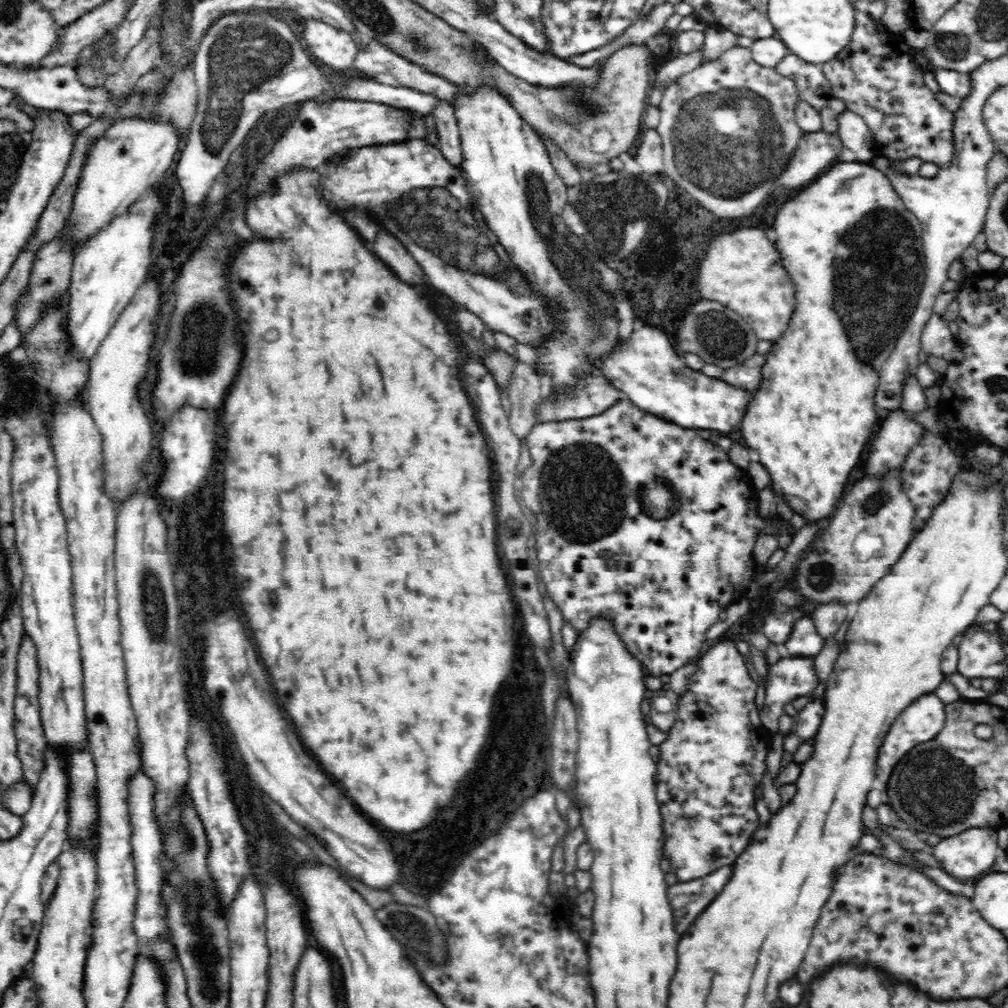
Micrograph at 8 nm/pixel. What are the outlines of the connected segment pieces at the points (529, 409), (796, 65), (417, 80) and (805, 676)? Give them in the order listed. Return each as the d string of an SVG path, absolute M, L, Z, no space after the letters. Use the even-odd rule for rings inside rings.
M514 362L508 392L510 395L510 428L518 437L527 436L538 423L533 415L535 404L541 399L540 376L528 364Z
M790 53L775 69L780 75L791 77L795 81L799 98L815 108L818 113L830 106L830 100L833 98L832 85L824 76L822 64L810 64Z
M375 40L368 42L368 50L356 54L354 65L358 68L359 73L368 75L373 79L387 80L395 83L397 86L411 88L420 92L430 93L436 95L440 99L450 101L457 95L460 89L464 89L463 85L452 84L444 77L434 76L427 73L414 63L410 63L405 58L394 54L389 48L382 44L378 44Z
M782 656L777 664L768 668L765 684L766 697L761 708L760 718L762 724L771 732L778 732L778 717L784 713L784 704L792 702L796 698L809 696L814 694L814 690L818 688L820 679L814 667L814 657L792 657Z

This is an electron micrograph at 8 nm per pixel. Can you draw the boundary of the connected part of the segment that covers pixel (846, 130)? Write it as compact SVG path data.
M845 110L841 117L837 117L839 137L846 148L855 154L855 160L860 163L871 164L876 151L876 142L870 135L867 124L853 112Z

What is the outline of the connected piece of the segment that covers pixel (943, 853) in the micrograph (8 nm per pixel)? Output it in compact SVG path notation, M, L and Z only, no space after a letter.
M989 826L968 828L954 836L941 838L931 853L953 879L976 880L988 873L1001 853L998 832L999 829Z

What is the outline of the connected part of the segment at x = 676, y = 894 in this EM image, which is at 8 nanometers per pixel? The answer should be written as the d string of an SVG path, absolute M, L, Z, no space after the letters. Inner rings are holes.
M732 864L701 880L668 886L667 901L674 913L675 931L684 934L692 922L706 910L708 904L712 904L714 898L722 894L722 890L726 888L734 874L735 867Z

